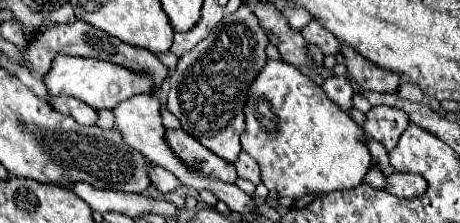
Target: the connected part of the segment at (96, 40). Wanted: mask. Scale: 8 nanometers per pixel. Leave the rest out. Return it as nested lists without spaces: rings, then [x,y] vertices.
[[[75,20],[75,22],[69,22],[69,24],[55,24],[53,28],[47,28],[43,32],[37,32],[31,36],[31,40],[19,50],[21,54],[21,68],[27,68],[31,72],[35,72],[39,78],[43,78],[49,68],[51,68],[51,62],[57,54],[67,54],[67,56],[83,56],[83,58],[97,58],[97,60],[109,60],[113,64],[123,64],[131,70],[139,70],[139,72],[149,72],[157,84],[161,84],[169,70],[159,62],[159,58],[145,50],[145,48],[137,48],[137,46],[131,46],[127,42],[121,42],[119,38],[115,36],[109,36],[107,32],[95,28],[95,26],[89,26],[87,22],[83,20]]]

